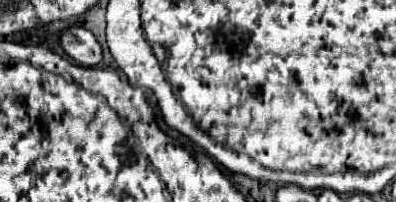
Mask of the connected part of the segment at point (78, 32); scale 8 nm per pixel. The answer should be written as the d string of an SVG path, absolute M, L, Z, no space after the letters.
M70 27L60 35L62 49L80 65L94 67L102 59L102 49L96 37L84 27Z

